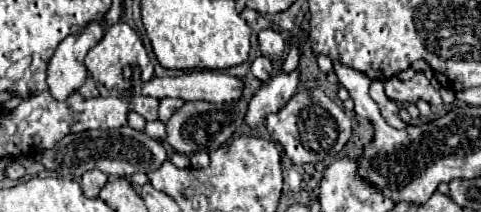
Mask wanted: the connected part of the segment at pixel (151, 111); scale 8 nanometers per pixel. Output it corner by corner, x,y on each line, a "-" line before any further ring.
137,95
137,99
131,99
131,103
133,103
133,111
137,111
141,117
145,117
147,121
157,121
159,99

